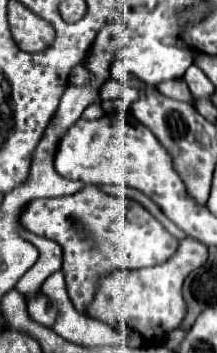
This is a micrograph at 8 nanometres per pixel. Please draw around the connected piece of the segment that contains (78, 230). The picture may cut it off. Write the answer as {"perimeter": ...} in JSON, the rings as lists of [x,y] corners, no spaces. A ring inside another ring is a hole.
{"perimeter":[[[88,186],[72,196],[32,200],[22,214],[22,226],[26,230],[30,230],[32,234],[50,238],[62,246],[62,250],[64,250],[62,272],[66,276],[68,296],[78,312],[86,312],[86,308],[92,302],[94,292],[96,292],[96,278],[100,278],[102,274],[114,272],[118,268],[136,270],[136,268],[144,268],[144,266],[156,266],[156,264],[166,262],[178,250],[178,240],[174,236],[170,236],[162,228],[162,224],[144,206],[140,206],[138,202],[120,200],[116,196],[104,194],[96,186]]]}

